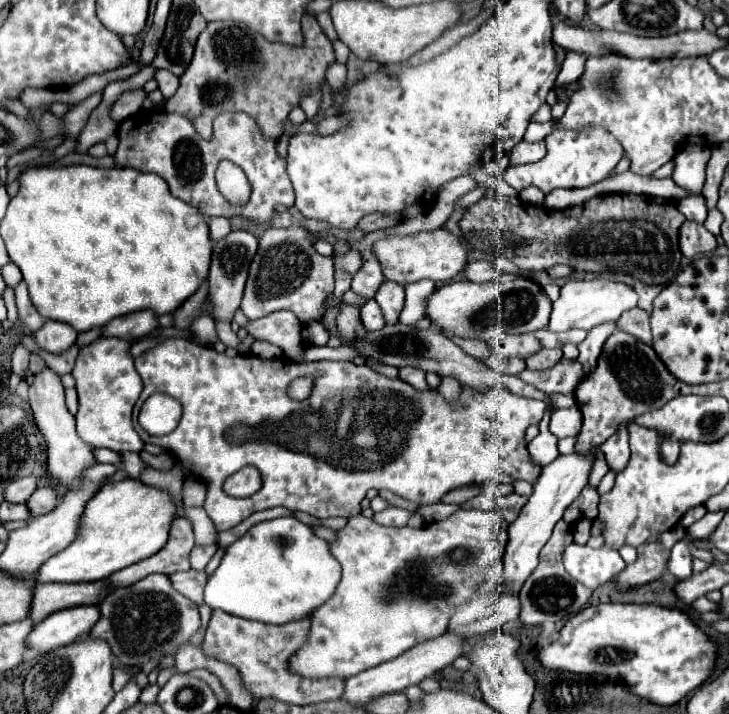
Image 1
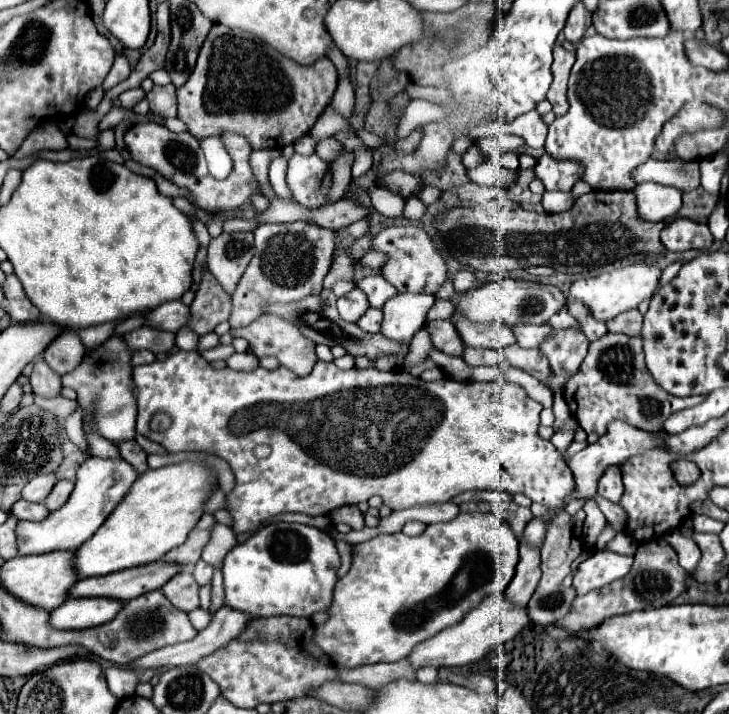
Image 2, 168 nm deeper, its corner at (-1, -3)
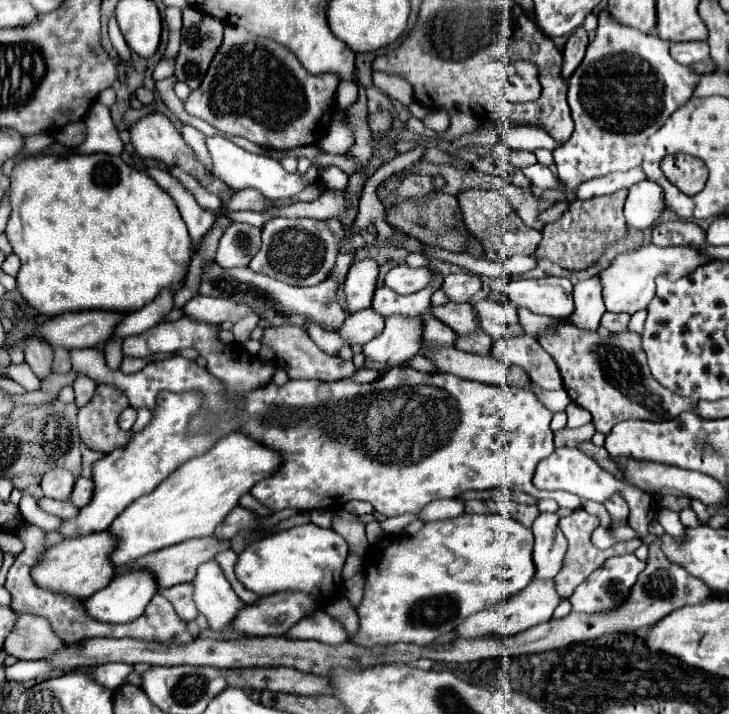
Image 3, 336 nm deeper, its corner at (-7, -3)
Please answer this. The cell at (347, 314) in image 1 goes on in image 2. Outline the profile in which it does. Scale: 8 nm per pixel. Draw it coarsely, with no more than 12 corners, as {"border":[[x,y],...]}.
{"border":[[359,287],[337,299],[341,319],[357,323],[369,309]]}

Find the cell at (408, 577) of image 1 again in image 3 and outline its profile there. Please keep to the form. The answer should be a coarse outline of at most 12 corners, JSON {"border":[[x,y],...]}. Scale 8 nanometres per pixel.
{"border":[[463,513],[365,553],[363,647],[429,645],[535,575],[531,529]]}

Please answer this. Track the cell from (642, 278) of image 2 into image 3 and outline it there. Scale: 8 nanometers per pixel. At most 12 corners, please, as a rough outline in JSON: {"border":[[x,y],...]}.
{"border":[[645,245],[599,275],[607,311],[635,313],[655,279],[685,277],[707,257]]}

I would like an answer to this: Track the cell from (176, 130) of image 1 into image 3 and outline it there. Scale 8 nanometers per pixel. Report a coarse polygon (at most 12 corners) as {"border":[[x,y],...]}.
{"border":[[161,113],[129,129],[143,159],[201,179],[207,167]]}

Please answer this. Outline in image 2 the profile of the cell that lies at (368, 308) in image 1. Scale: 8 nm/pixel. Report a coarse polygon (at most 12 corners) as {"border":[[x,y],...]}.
{"border":[[367,309],[357,325],[367,333],[379,333],[381,309]]}

